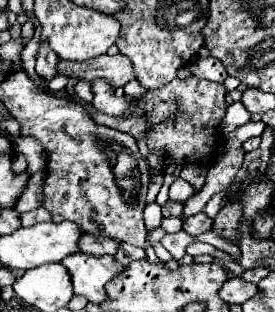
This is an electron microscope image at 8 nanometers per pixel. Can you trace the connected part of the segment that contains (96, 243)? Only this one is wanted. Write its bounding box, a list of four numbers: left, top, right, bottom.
[80,234,120,256]

